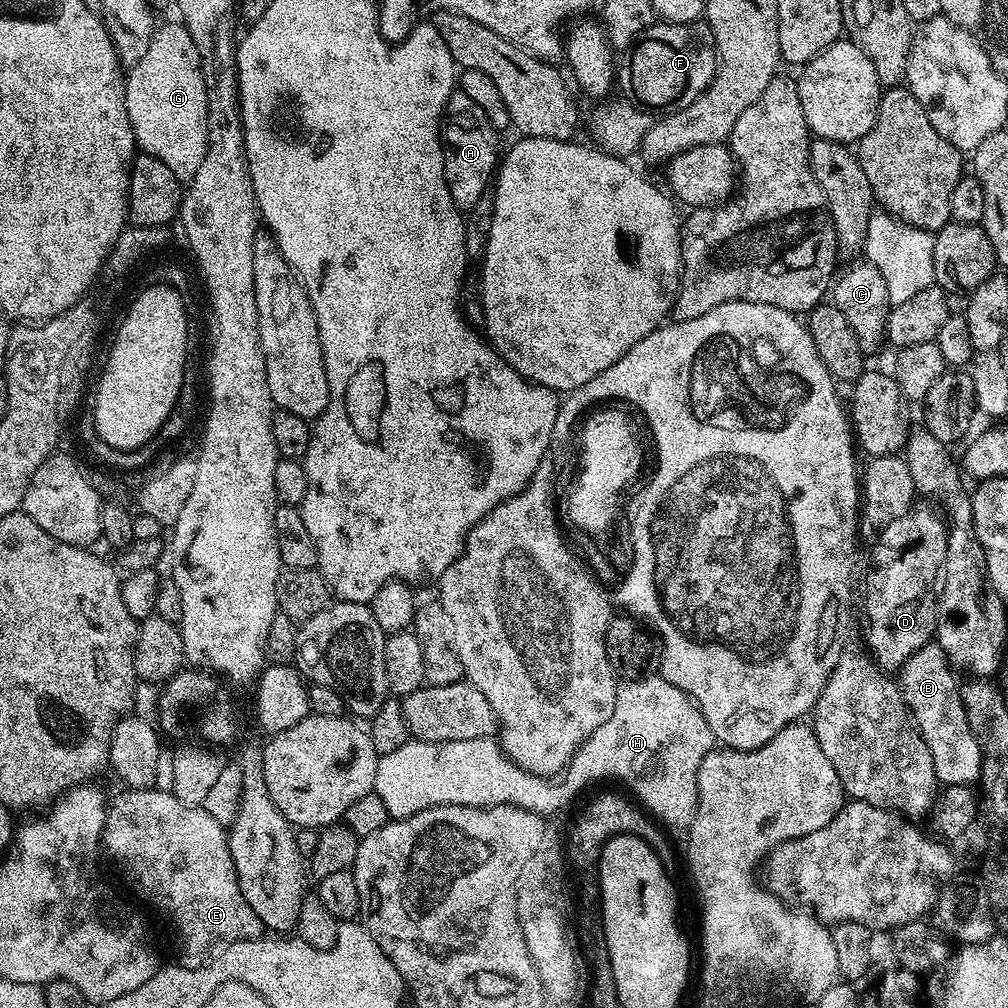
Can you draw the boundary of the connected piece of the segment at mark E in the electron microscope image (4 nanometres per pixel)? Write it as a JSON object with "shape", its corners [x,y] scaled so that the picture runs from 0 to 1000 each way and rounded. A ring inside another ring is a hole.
{"shape":[[[154,780],[123,784],[116,794],[112,793],[107,799],[101,830],[102,844],[115,849],[116,855],[135,876],[136,883],[167,912],[179,936],[179,948],[183,951],[180,953],[198,954],[215,943],[214,937],[225,938],[241,933],[256,933],[263,928],[264,920],[237,881],[226,830],[223,818],[212,815],[203,802],[178,795],[171,785],[161,786]]]}

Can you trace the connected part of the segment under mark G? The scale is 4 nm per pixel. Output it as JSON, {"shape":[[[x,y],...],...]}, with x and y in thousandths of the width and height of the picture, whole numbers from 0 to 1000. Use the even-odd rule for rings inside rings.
{"shape":[[[160,23],[149,38],[149,46],[142,58],[137,58],[133,66],[126,68],[123,81],[123,100],[133,129],[136,148],[144,155],[157,157],[177,177],[180,184],[189,183],[192,173],[200,166],[206,144],[206,105],[204,101],[204,81],[198,68],[198,55],[182,23]]]}

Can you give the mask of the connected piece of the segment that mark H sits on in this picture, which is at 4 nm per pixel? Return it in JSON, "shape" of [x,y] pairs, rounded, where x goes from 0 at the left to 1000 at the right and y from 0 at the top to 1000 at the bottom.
{"shape":[[[636,670],[623,673],[612,682],[609,708],[589,724],[583,735],[575,739],[567,749],[567,755],[558,767],[558,772],[531,770],[518,764],[497,744],[491,733],[455,734],[428,738],[422,734],[410,733],[401,738],[391,748],[383,748],[373,755],[373,781],[375,792],[383,800],[386,811],[401,813],[421,802],[439,798],[457,798],[471,802],[485,802],[488,798],[509,798],[527,806],[545,808],[560,802],[582,778],[590,774],[616,774],[621,781],[627,782],[626,789],[642,802],[652,814],[664,817],[667,821],[682,822],[690,807],[692,788],[692,764],[700,748],[708,741],[708,731],[700,712],[686,690],[681,689],[673,681],[660,679],[659,672]]]}

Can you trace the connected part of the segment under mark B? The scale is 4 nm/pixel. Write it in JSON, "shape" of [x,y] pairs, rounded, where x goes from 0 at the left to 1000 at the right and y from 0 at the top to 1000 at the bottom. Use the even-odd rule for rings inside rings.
{"shape":[[[923,637],[897,658],[891,668],[891,678],[893,688],[897,689],[897,699],[908,717],[912,733],[916,734],[923,744],[923,752],[927,752],[930,775],[937,780],[964,780],[972,770],[974,747],[962,724],[962,716],[958,712],[958,704],[952,691],[953,676],[948,675],[947,670],[949,671],[949,668],[932,639]]]}

